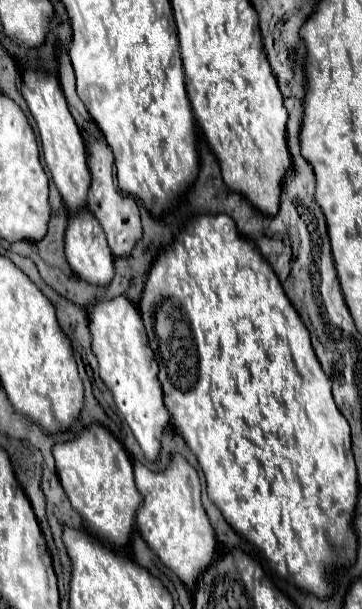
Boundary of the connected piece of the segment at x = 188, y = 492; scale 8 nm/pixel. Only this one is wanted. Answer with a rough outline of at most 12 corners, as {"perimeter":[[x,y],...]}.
{"perimeter":[[181,455],[133,469],[143,539],[187,587],[217,547]]}

